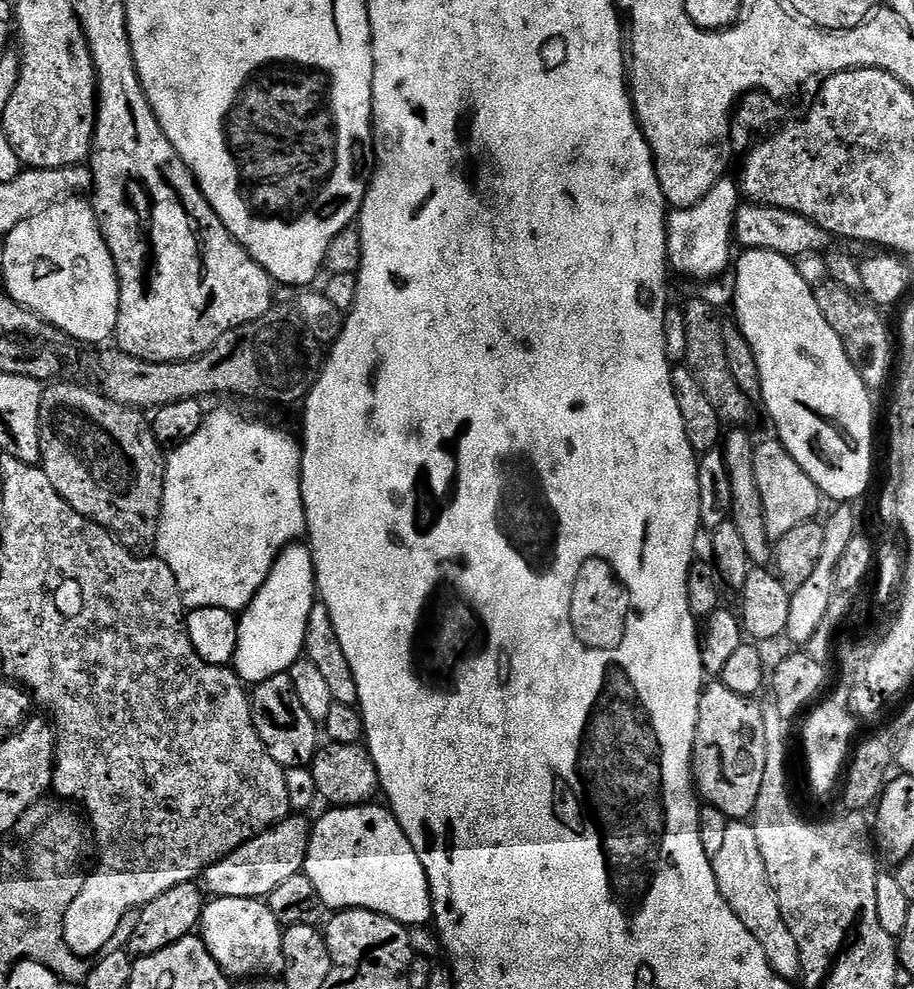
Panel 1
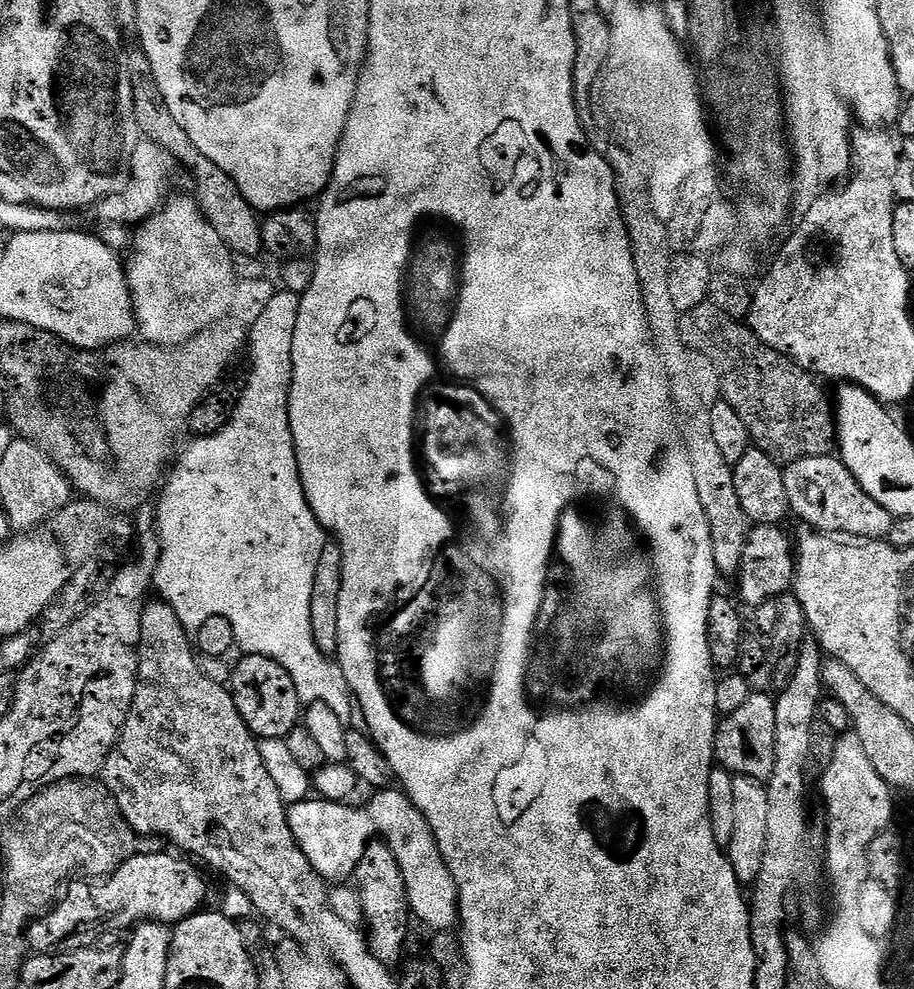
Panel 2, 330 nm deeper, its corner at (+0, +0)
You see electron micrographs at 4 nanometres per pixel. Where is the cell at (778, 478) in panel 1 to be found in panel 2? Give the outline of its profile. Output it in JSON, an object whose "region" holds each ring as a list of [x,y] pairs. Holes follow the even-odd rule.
{"region":[[[835,455],[818,458],[807,456],[796,460],[784,468],[784,477],[786,494],[792,507],[791,515],[805,520],[809,529],[825,534],[843,534],[864,542],[880,542],[892,528],[892,513],[887,512],[874,498],[870,498],[870,494],[866,494],[844,461]]]}

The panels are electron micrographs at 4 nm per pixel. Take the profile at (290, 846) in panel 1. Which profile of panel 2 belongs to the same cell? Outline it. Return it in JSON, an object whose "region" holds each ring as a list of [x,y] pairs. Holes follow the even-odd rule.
{"region":[[[162,851],[130,858],[122,867],[117,868],[111,876],[107,877],[103,883],[89,882],[84,878],[69,883],[55,907],[45,912],[40,919],[35,920],[28,928],[26,933],[27,947],[33,953],[41,956],[53,956],[59,952],[73,952],[79,948],[93,947],[99,941],[96,940],[99,936],[104,936],[107,932],[120,932],[123,928],[131,930],[141,922],[175,926],[188,916],[196,915],[205,907],[204,899],[208,896],[208,886],[204,882],[204,876],[195,868],[197,865],[191,859],[180,854],[168,855],[167,851]]]}

